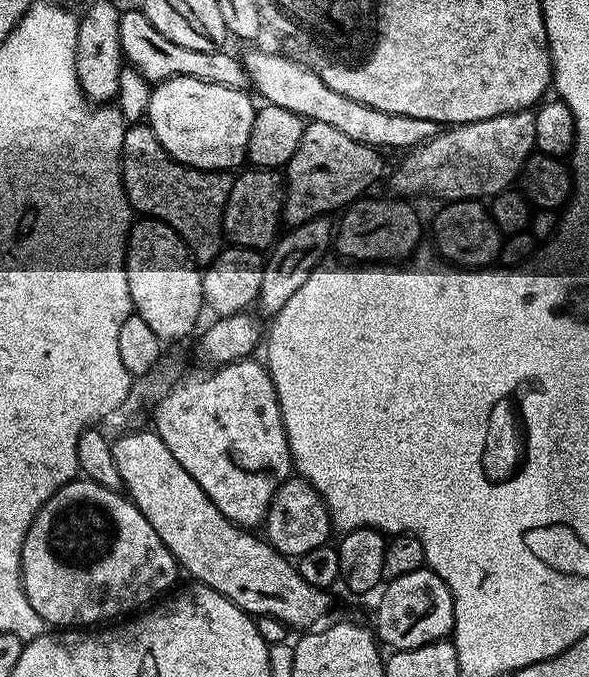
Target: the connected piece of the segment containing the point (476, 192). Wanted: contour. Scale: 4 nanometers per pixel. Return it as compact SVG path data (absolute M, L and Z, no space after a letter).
M535 111L508 112L505 116L486 118L469 124L457 124L445 127L427 143L422 143L407 153L408 156L392 172L392 188L397 197L437 196L440 202L470 200L473 198L491 198L500 192L509 191L523 173L524 164L533 155L536 146L534 134Z

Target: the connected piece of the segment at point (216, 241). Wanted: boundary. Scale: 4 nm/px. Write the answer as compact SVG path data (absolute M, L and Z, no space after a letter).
M132 122L125 127L122 138L120 177L128 203L141 217L160 220L173 228L183 238L191 259L197 265L216 262L216 255L226 244L224 211L233 181L227 171L180 164L160 145L147 123Z

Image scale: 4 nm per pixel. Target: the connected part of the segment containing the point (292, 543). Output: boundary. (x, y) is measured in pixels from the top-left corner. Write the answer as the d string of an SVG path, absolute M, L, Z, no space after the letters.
M293 474L280 484L279 490L274 494L268 515L264 518L262 532L268 543L282 555L299 558L302 554L310 554L310 550L318 550L318 546L329 543L333 539L334 525L326 502L318 490L314 490L314 486L310 486L310 482L303 476Z

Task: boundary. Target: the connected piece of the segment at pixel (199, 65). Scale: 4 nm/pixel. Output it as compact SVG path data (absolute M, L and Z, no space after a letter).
M142 10L120 13L120 51L131 67L137 68L149 82L169 80L171 76L189 76L202 82L214 82L218 86L247 89L249 78L239 55L231 56L228 50L203 52L202 50L186 50L186 46L178 46L170 42L146 18Z

